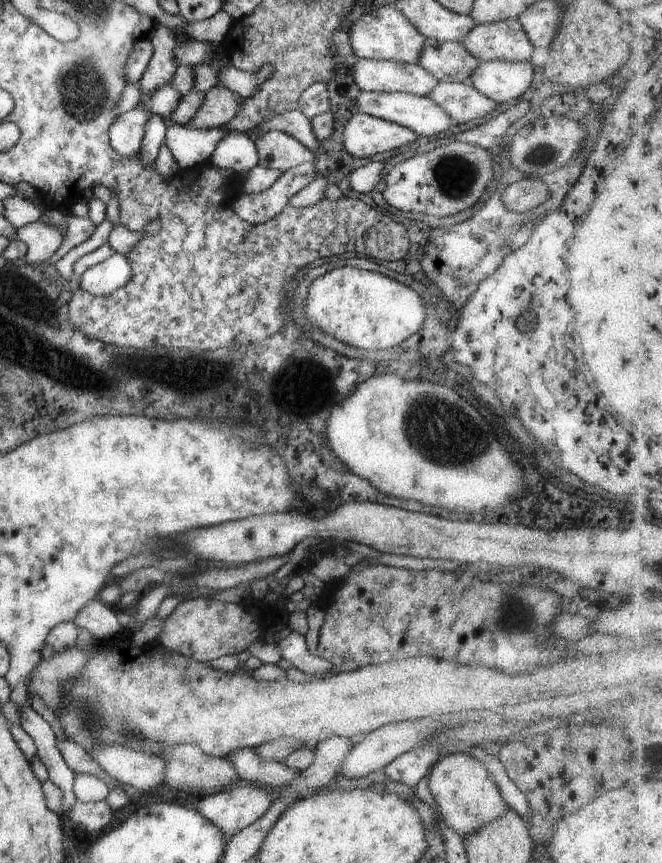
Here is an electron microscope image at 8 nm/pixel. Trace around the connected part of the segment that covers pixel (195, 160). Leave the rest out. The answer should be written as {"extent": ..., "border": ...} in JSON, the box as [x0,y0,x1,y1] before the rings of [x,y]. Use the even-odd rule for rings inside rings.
{"extent":[162,123,228,168],"border":[[[172,123],[165,128],[162,143],[167,146],[177,165],[194,168],[208,162],[217,142],[228,134],[225,128],[209,130],[185,129],[182,125]]]}

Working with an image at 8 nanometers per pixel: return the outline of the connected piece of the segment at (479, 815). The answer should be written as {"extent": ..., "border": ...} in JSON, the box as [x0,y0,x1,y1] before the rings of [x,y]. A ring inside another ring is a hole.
{"extent":[426,753,507,839],"border":[[[467,753],[446,754],[432,762],[426,776],[426,787],[429,788],[445,824],[463,836],[463,839],[489,821],[495,820],[507,809],[486,766]]]}

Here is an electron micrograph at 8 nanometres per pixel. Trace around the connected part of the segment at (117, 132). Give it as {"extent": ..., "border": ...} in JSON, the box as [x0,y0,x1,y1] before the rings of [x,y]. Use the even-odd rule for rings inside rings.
{"extent":[107,108,151,158],"border":[[[133,108],[116,113],[115,122],[111,122],[107,132],[108,144],[121,156],[129,158],[137,153],[137,143],[143,138],[143,124],[151,112],[145,108]]]}

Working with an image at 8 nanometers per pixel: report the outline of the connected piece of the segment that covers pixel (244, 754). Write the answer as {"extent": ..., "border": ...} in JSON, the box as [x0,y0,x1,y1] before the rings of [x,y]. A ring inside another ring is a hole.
{"extent":[227,748,299,788],"border":[[[238,748],[227,756],[236,770],[239,780],[245,784],[259,787],[285,788],[299,774],[299,771],[286,767],[283,763],[264,761],[255,753],[254,748]]]}

